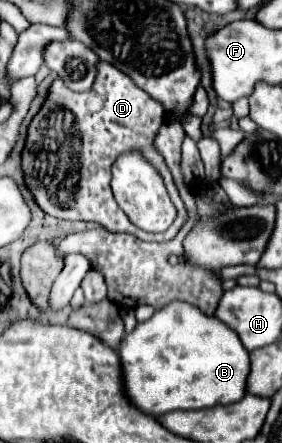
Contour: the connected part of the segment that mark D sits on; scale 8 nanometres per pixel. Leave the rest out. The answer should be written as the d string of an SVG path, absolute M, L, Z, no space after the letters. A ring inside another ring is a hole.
M105 61L99 63L97 79L95 79L93 89L88 93L74 93L63 83L61 78L56 78L50 86L46 101L28 127L26 144L21 152L21 167L25 171L27 187L35 195L39 207L45 213L49 213L57 219L93 221L93 223L99 223L101 227L105 227L109 231L125 231L125 233L131 233L131 235L135 235L143 241L169 241L177 235L181 225L187 221L187 211L185 211L183 201L177 193L173 177L171 177L167 165L163 163L163 157L153 149L153 139L157 135L157 129L161 127L161 121L165 121L163 105L153 101L143 89L139 89L135 83L131 83L131 79L125 73L117 71L111 63L105 63ZM60 109L71 111L73 117L75 117L77 131L79 131L79 137L81 137L81 151L79 151L81 169L79 169L79 183L75 185L69 201L63 199L63 203L53 203L53 199L59 199L59 197L53 197L53 189L49 189L47 183L37 183L37 175L39 175L38 156L43 150L43 145L41 145L43 141L39 141L39 139L45 138L45 135L43 135L45 128L42 127L42 123L53 111ZM125 151L139 151L149 163L153 163L153 167L157 167L157 173L163 177L163 183L169 191L169 197L171 197L171 201L177 209L177 219L171 225L171 233L141 231L139 227L135 227L129 221L127 215L117 205L117 201L113 199L113 191L111 191L111 185L109 185L111 183L111 165Z

